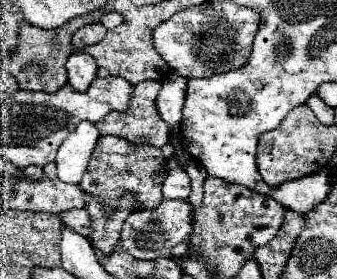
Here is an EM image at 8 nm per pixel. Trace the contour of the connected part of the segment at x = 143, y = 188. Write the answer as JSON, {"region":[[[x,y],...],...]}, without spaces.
{"region":[[[101,136],[93,150],[89,168],[79,186],[85,192],[101,198],[101,202],[111,208],[117,206],[119,196],[125,190],[131,190],[133,194],[137,194],[135,198],[141,208],[155,208],[157,202],[163,200],[163,194],[161,194],[161,182],[165,180],[163,170],[167,174],[167,166],[163,164],[163,154],[159,148],[133,146],[131,142],[117,138],[117,136]]]}

